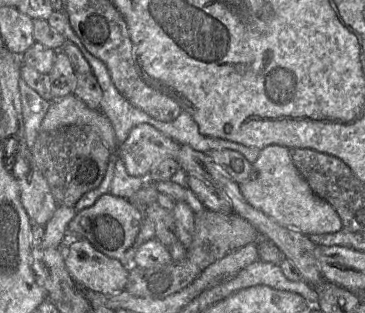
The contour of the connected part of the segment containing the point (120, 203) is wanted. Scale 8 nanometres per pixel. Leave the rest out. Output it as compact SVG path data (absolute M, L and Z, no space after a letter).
M109 193L100 196L92 206L76 212L67 226L67 232L88 240L96 250L119 260L126 267L133 265L138 247L155 237L154 224L143 212L128 199Z

